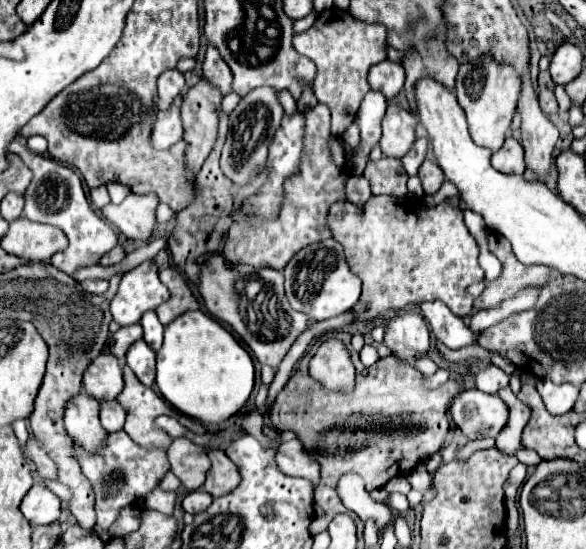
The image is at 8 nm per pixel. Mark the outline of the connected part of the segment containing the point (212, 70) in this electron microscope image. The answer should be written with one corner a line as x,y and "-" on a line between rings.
209,46
207,48
207,56
203,60
203,78
215,86
223,96
229,94
233,88
231,88
231,82
233,82
233,74
229,72
229,66
225,64
225,60
219,56
217,48
215,46

